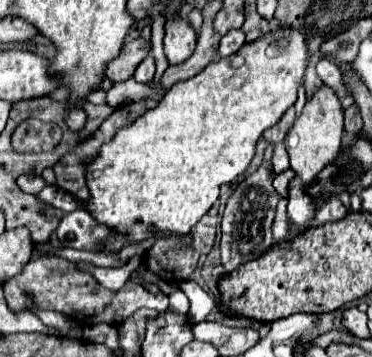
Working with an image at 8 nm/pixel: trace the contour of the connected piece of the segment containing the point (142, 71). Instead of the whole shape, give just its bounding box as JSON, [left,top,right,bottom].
[134,56,154,84]

